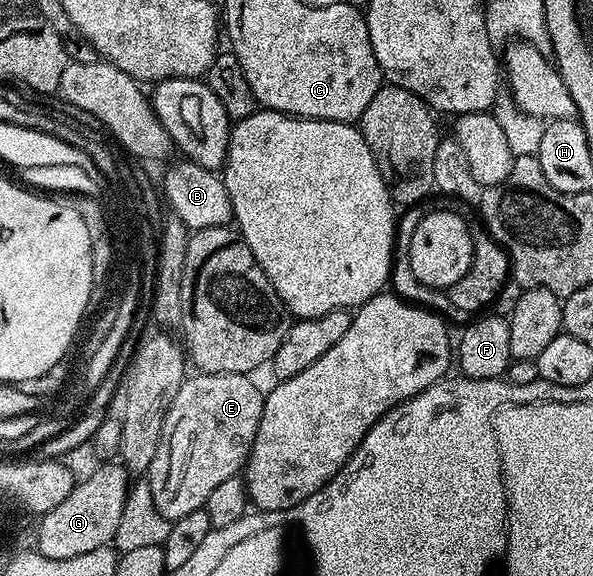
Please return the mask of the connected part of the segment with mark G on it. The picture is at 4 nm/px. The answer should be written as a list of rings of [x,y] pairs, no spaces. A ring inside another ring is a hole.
[[[102,462],[97,467],[87,479],[76,482],[69,495],[60,498],[55,507],[40,518],[35,545],[43,556],[53,560],[69,559],[108,546],[114,540],[131,481],[120,462]]]

